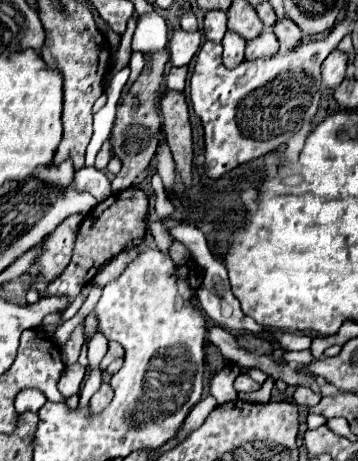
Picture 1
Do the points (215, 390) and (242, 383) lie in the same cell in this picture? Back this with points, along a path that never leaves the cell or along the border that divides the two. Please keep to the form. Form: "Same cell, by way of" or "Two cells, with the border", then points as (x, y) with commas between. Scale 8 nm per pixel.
Two cells, with the border (239, 393), (234, 388), (233, 383), (234, 380), (241, 373)

